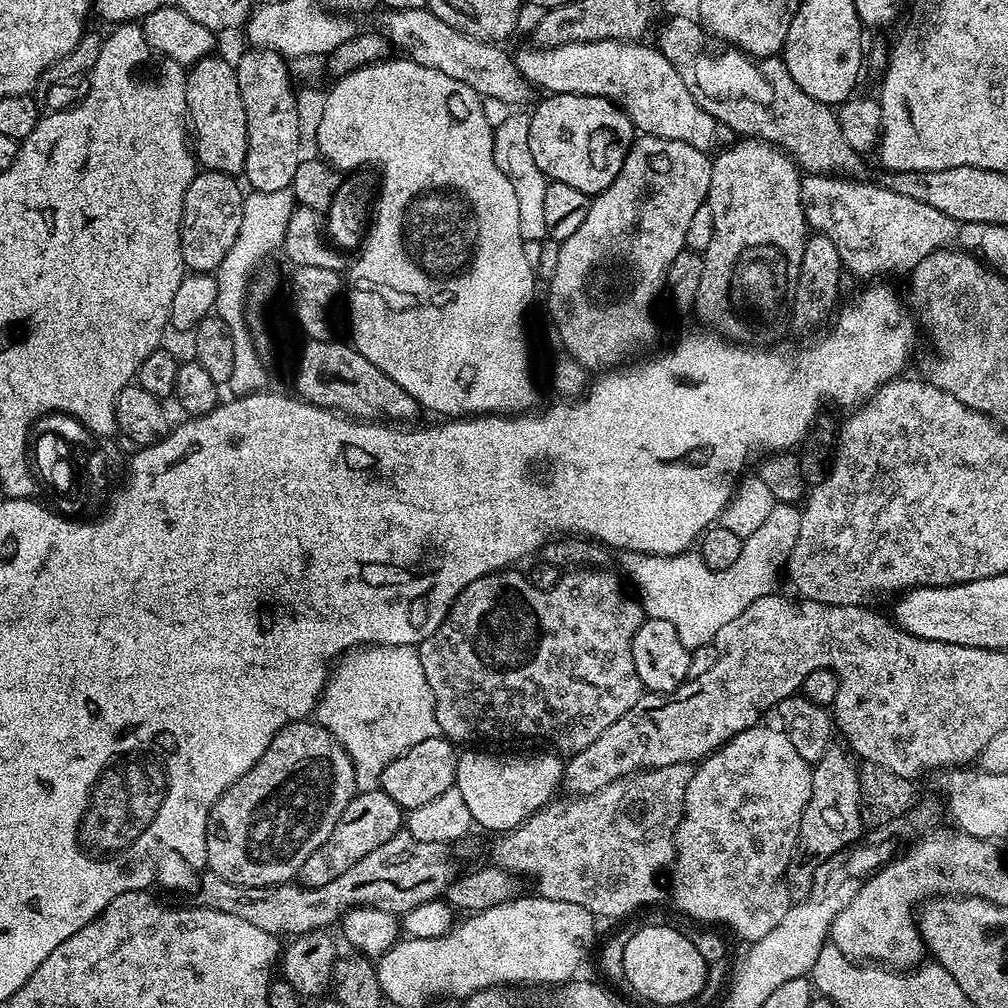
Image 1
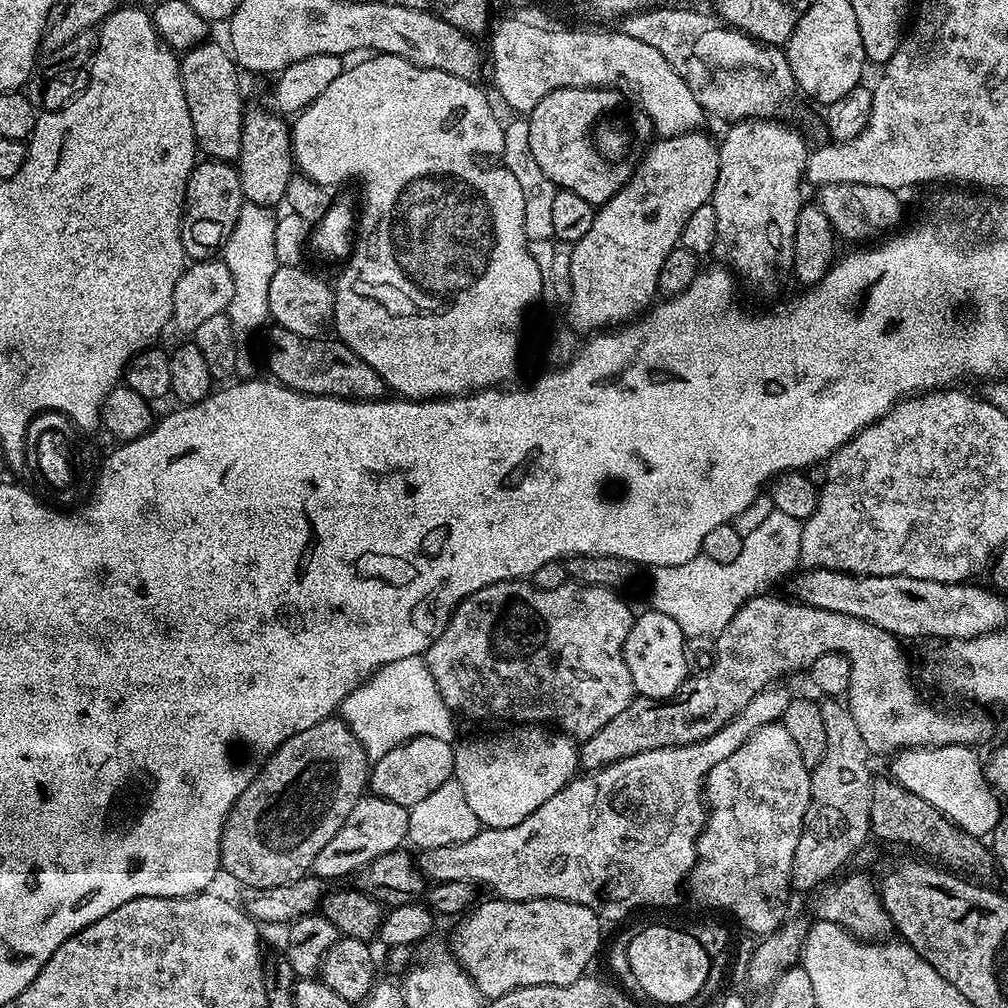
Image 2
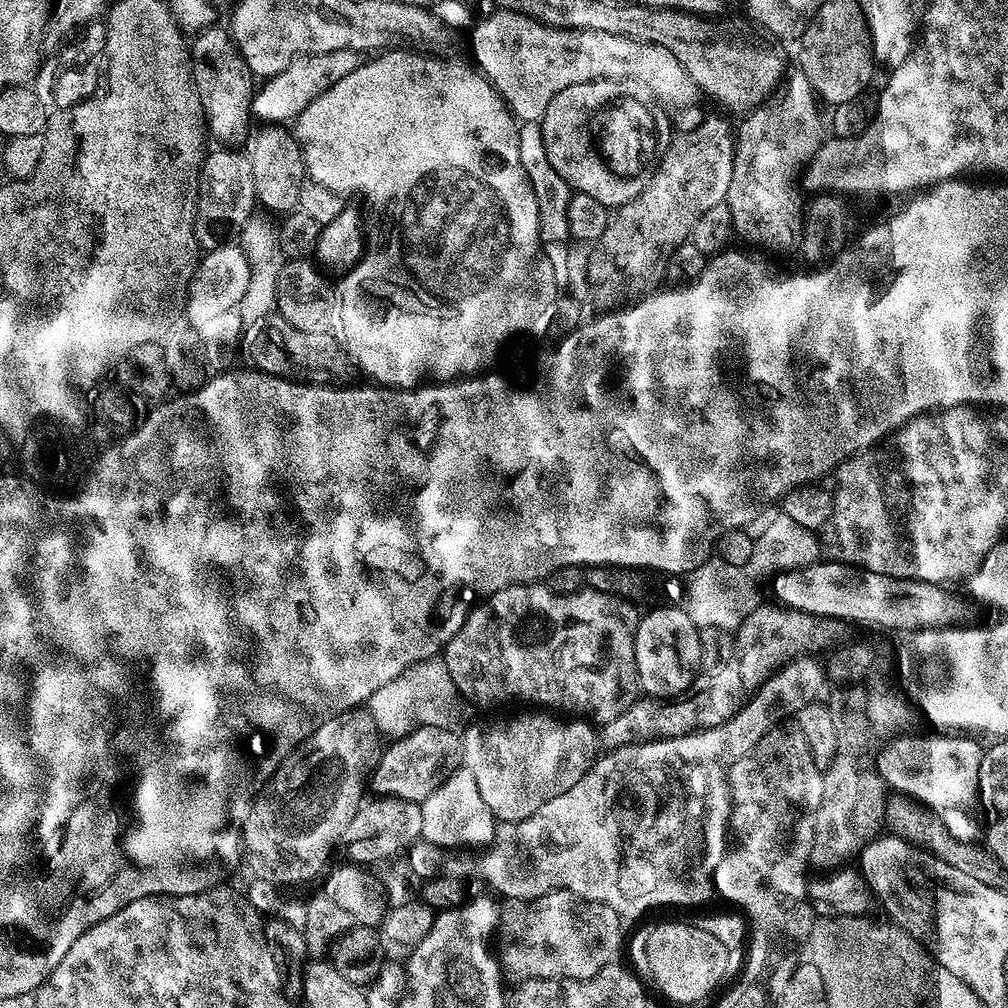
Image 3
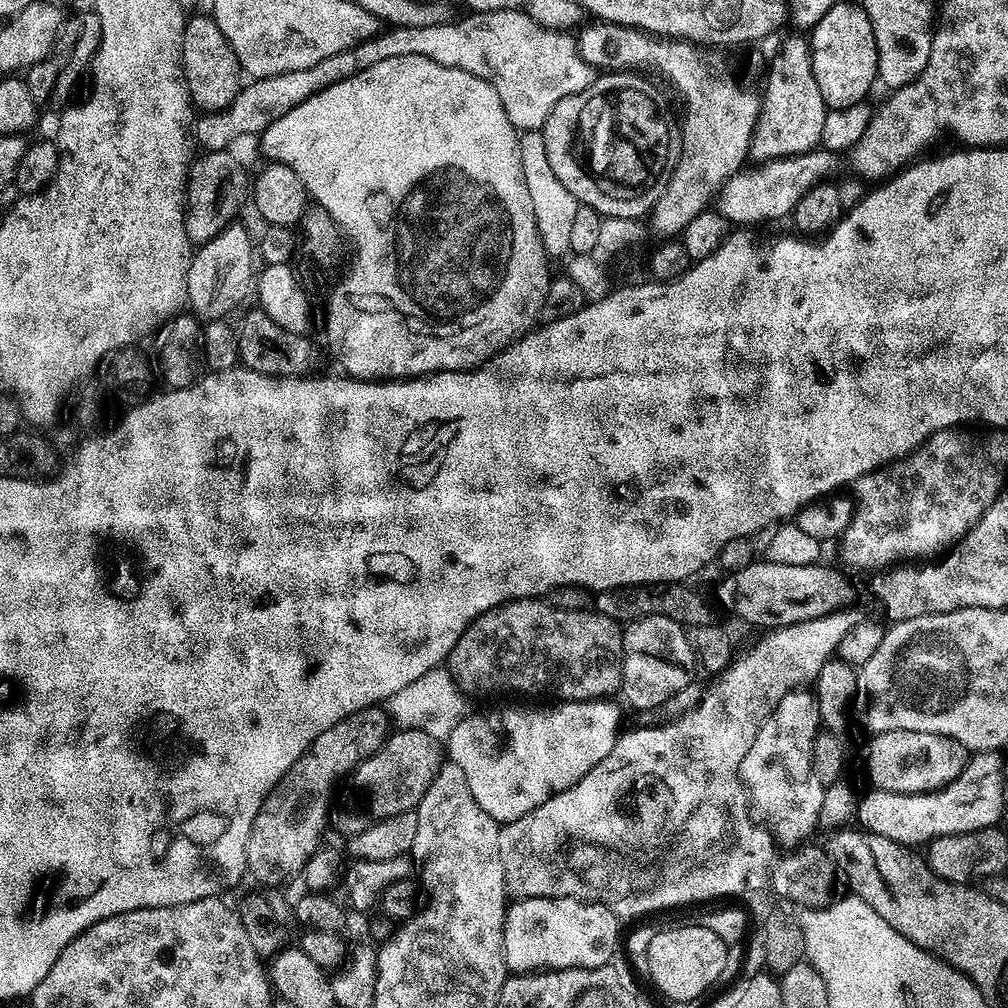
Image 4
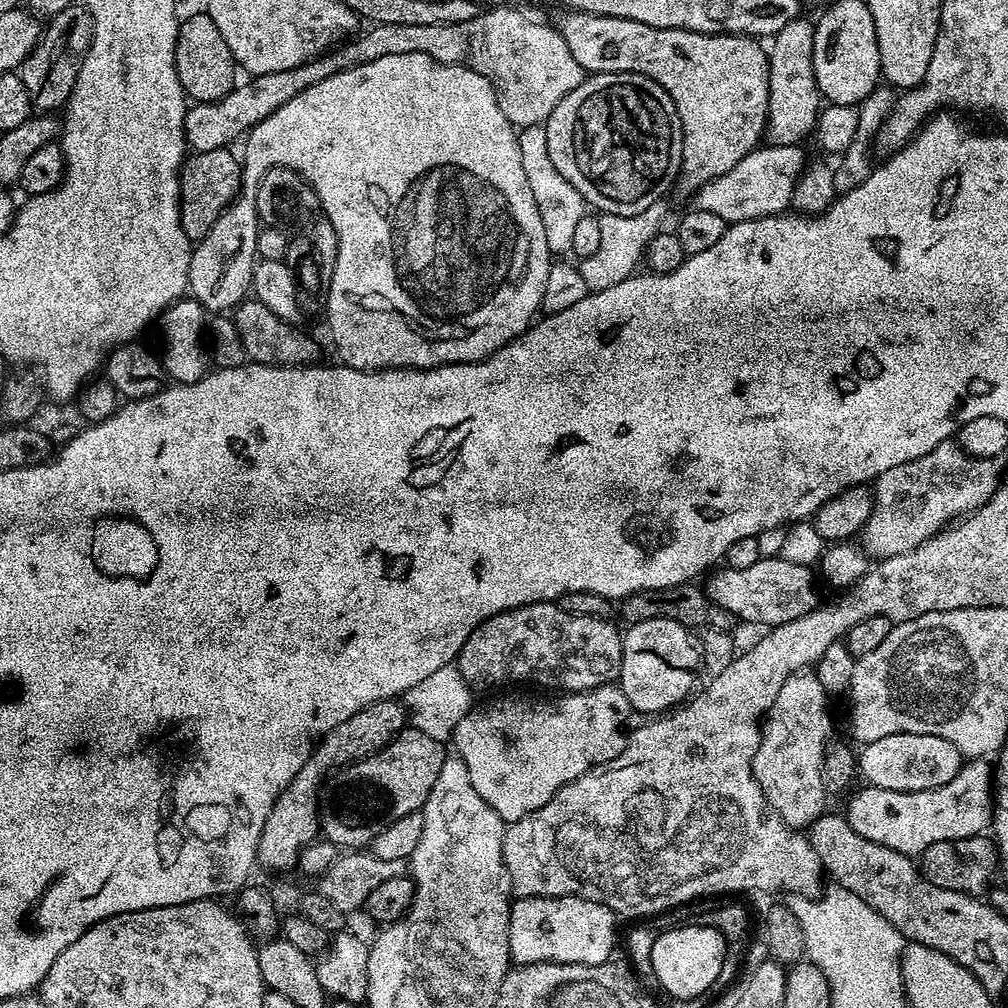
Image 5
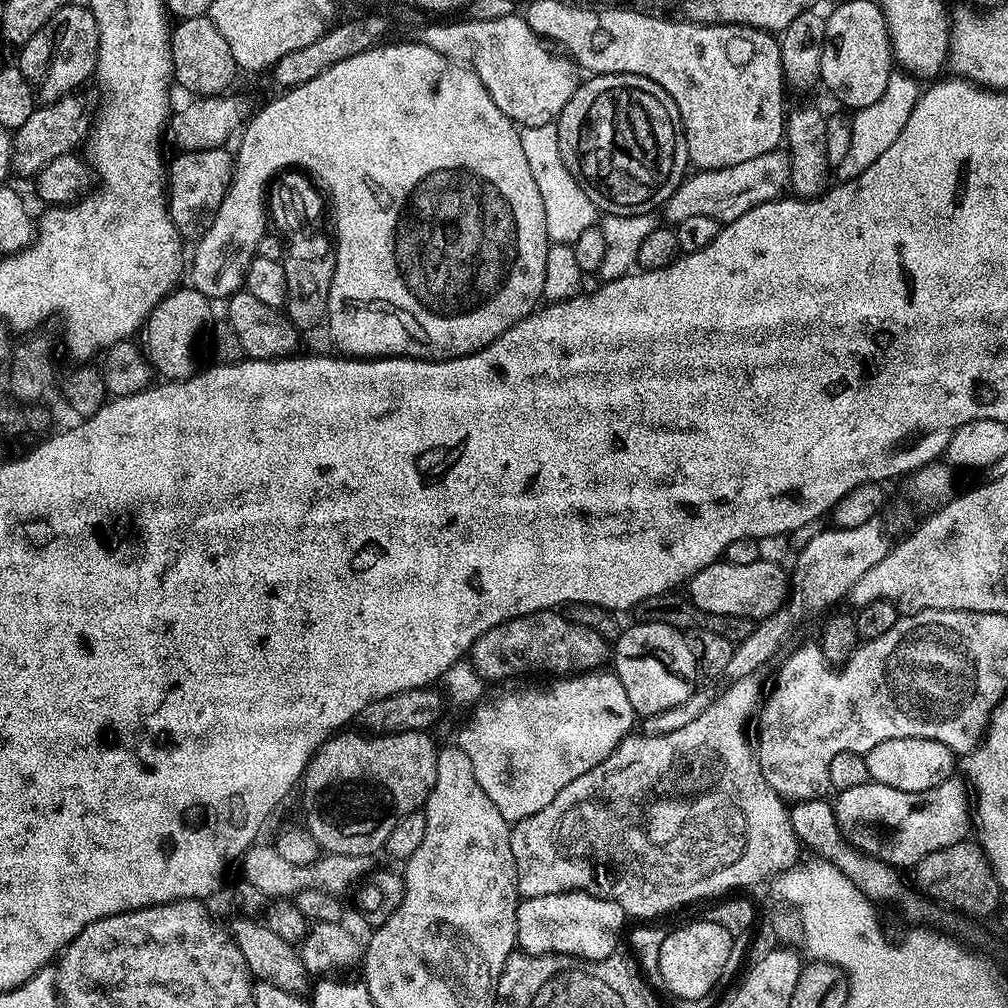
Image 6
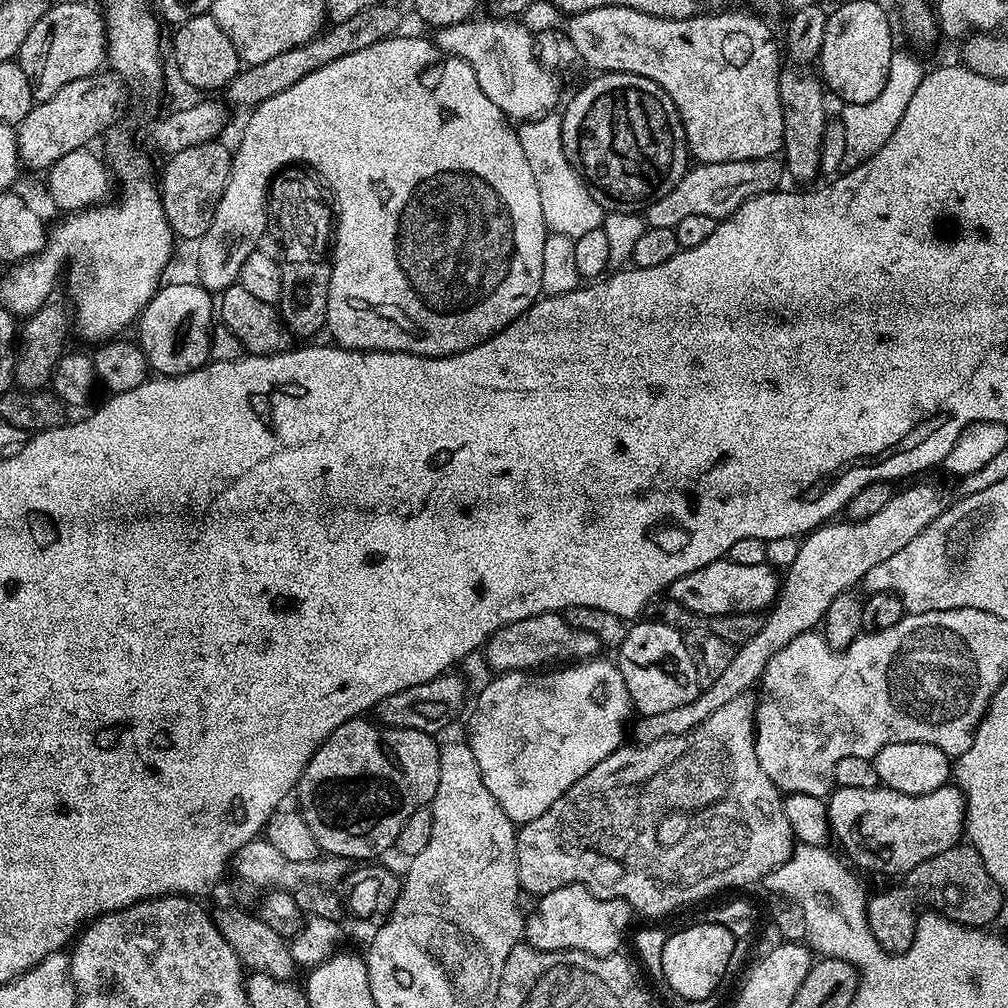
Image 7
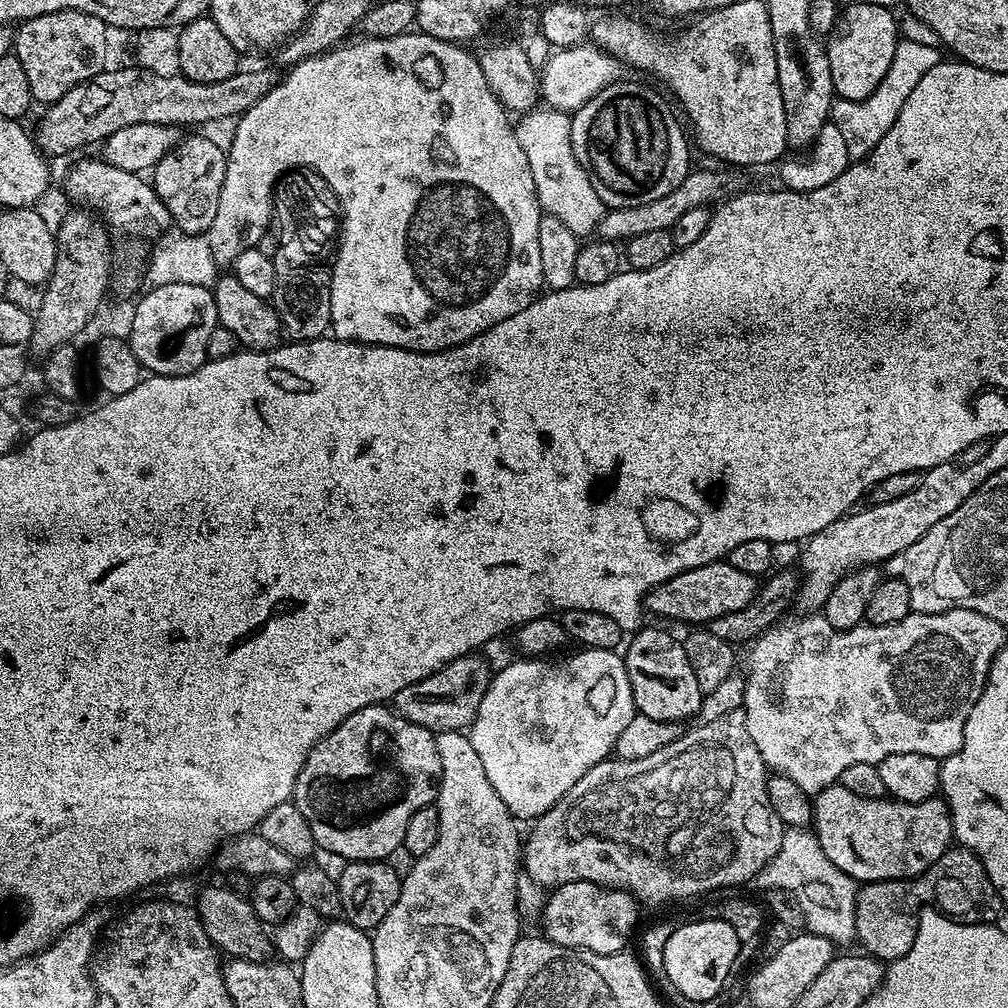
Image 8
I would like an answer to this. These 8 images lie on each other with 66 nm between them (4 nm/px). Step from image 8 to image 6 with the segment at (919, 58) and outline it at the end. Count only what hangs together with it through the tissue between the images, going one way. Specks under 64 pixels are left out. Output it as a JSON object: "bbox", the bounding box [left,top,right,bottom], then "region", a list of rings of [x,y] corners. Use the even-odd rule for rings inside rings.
{"bbox":[834,74,921,181],"region":[[[893,74],[886,82],[886,90],[882,90],[882,98],[878,98],[878,102],[873,102],[871,106],[865,108],[855,109],[850,120],[852,125],[850,150],[841,164],[835,165],[834,168],[834,176],[837,181],[857,180],[862,174],[862,170],[874,166],[874,162],[878,162],[878,158],[882,158],[882,154],[886,154],[887,148],[894,143],[894,138],[898,138],[898,134],[902,134],[902,126],[906,126],[906,118],[910,118],[910,110],[914,110],[921,91],[921,85],[916,77],[907,74]]]}

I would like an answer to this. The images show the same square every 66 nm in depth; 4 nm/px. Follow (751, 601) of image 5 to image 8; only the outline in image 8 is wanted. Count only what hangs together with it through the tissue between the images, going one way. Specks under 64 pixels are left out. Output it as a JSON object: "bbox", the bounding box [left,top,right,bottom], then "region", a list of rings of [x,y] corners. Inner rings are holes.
{"bbox":[644,562,757,626],"region":[[[717,562],[686,570],[650,589],[644,597],[644,608],[668,620],[681,620],[684,624],[690,624],[688,626],[704,626],[720,615],[742,610],[756,595],[757,577],[736,570],[730,563]]]}

